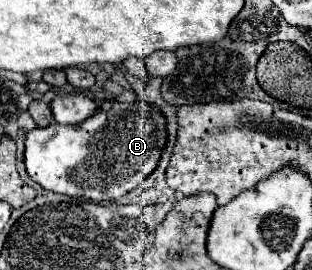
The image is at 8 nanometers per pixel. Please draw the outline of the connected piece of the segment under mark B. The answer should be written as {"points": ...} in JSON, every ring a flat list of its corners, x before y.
{"points":[[111,101,111,109,97,109,89,119,79,125,51,123,49,127,35,127,25,139,25,167,33,181,43,189,63,193,69,197,83,197,93,203,115,201,127,191,141,185,141,181,151,175,161,159,167,145,167,121,165,115,145,101]]}

